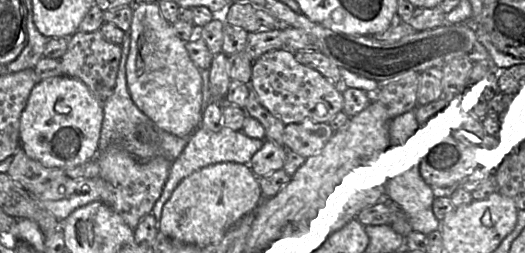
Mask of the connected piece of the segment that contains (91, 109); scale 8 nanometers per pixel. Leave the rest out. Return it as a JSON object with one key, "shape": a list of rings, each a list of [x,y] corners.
{"shape":[[[62,75],[40,80],[31,90],[20,119],[20,148],[46,167],[73,168],[95,159],[102,128],[104,103],[100,103],[79,79]]]}

